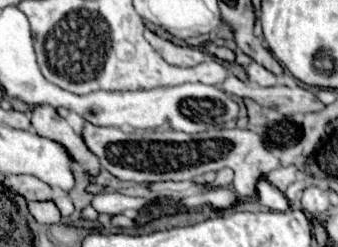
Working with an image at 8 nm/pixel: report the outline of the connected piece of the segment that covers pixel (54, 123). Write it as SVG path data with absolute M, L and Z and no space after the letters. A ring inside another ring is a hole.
M37 105L31 111L31 125L35 129L37 135L53 139L57 143L61 143L69 155L81 163L81 167L87 173L99 173L99 159L85 147L85 143L81 141L81 137L69 127L69 123L59 117L59 113L55 111L55 107L51 105Z

